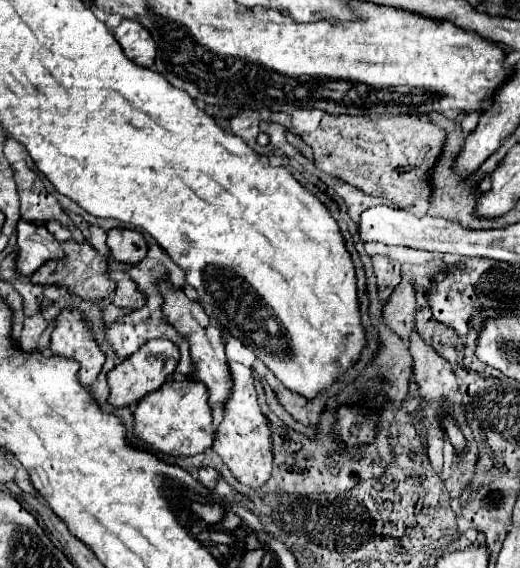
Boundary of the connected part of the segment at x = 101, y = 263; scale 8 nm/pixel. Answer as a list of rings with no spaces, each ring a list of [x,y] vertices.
[[[85,241],[65,243],[65,259],[47,261],[39,271],[35,271],[35,275],[31,275],[31,283],[65,287],[71,295],[77,295],[81,299],[109,299],[115,289],[115,283],[107,275],[107,257],[99,255]]]

